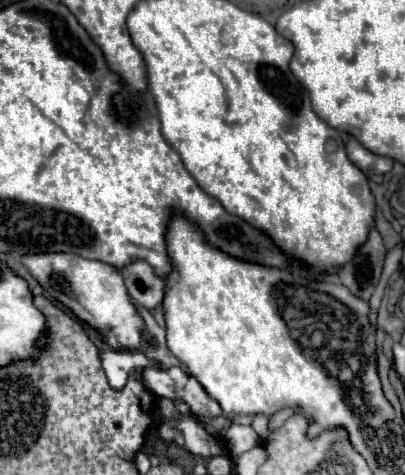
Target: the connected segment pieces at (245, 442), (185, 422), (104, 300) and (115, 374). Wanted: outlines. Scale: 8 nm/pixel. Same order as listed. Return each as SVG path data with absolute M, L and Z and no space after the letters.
M234 423L234 425L230 425L230 429L226 433L226 447L234 457L250 451L258 443L260 443L260 437L256 435L256 431L250 425L236 425Z
M176 403L178 411L184 413L184 417L178 421L178 427L184 433L184 447L194 453L194 455L202 455L202 457L212 457L218 453L224 453L224 445L220 441L216 441L216 437L212 437L210 433L204 431L202 425L198 425L196 421L190 419L188 407L184 403Z
M36 253L32 257L22 257L22 263L38 279L46 295L64 303L90 327L104 331L112 347L136 349L144 345L142 319L128 301L128 291L116 267L104 265L102 261L88 261L84 257L76 257L74 253Z
M102 351L102 365L108 375L108 381L114 389L122 389L126 383L126 377L132 369L142 369L142 367L152 367L160 369L160 361L148 359L144 353L128 353L128 351Z

